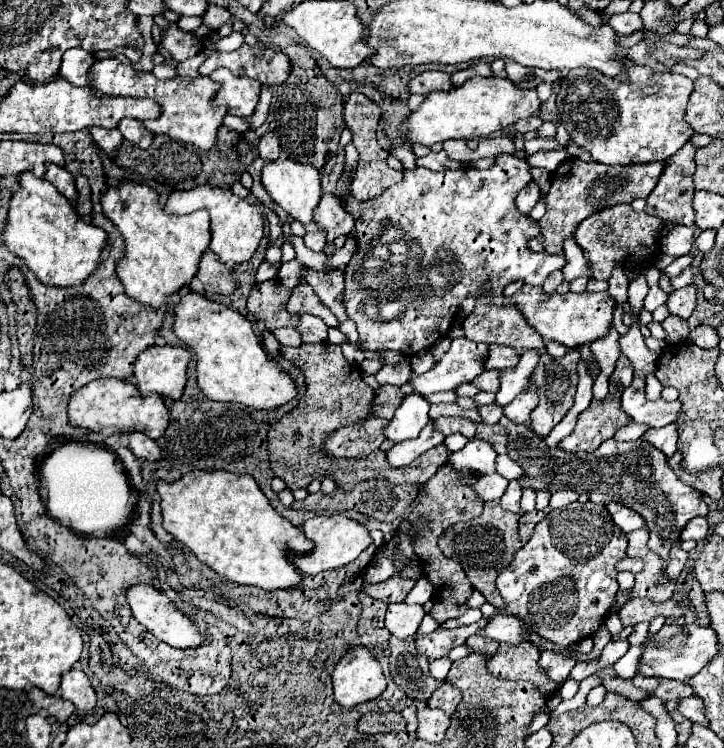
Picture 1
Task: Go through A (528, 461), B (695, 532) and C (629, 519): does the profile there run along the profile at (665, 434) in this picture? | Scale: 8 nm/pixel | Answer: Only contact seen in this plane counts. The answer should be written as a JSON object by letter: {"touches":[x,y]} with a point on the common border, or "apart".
{"A":{"touches":[655,447]},"B":"apart","C":"apart"}

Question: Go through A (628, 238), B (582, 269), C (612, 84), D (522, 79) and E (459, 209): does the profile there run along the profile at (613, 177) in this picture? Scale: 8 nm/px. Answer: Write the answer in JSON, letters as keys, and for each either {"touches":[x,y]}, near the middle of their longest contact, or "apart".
{"A":{"touches":[598,211]},"B":{"touches":[563,244]},"C":{"touches":[625,164]},"D":"apart","E":{"touches":[552,254]}}

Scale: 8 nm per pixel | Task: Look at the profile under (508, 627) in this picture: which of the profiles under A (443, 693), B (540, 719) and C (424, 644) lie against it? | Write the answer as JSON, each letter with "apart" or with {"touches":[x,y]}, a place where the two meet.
{"A":"apart","B":"apart","C":{"touches":[484,625]}}

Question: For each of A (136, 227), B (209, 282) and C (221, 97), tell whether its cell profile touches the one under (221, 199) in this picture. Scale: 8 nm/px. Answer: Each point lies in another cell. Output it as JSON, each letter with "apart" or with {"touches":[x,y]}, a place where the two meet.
{"A":{"touches":[191,212]},"B":{"touches":[218,259]},"C":"apart"}

